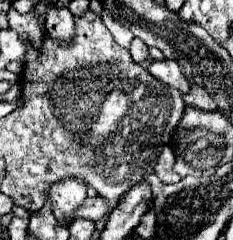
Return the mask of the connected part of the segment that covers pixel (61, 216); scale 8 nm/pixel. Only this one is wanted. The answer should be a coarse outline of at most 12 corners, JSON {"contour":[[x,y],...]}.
{"contour":[[79,179],[51,185],[51,211],[65,221],[87,197]]}

